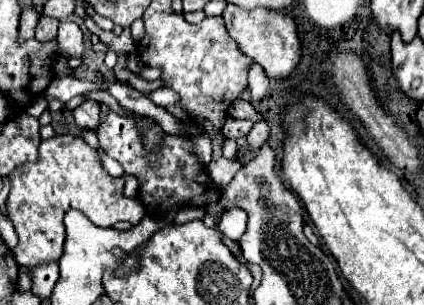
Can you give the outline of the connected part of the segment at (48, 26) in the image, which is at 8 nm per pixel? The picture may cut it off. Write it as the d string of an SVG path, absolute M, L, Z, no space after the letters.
M41 16L39 18L39 24L37 24L37 30L35 30L35 38L39 42L49 42L57 36L57 26L59 22L53 20L53 18L47 18L47 16Z

